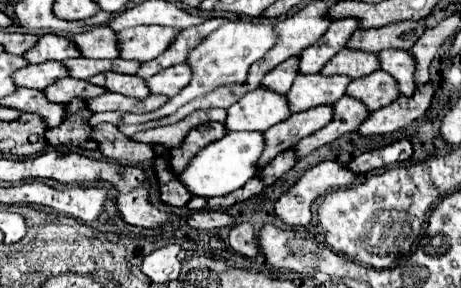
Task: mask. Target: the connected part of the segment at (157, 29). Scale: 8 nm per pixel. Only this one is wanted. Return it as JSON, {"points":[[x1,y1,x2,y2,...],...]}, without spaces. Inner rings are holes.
{"points":[[136,26,132,30,120,30,116,32,116,44,120,50,118,56,124,60,148,62,166,50,176,32,178,30,168,26]]}

